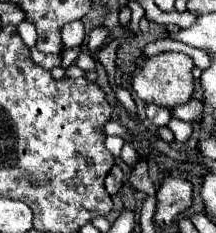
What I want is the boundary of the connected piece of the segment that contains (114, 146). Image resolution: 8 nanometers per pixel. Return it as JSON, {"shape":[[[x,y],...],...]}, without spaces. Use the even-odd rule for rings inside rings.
{"shape":[[[107,136],[107,140],[105,140],[107,150],[113,152],[115,158],[121,158],[121,148],[123,148],[123,144],[125,144],[125,140],[119,138],[119,136]]]}

